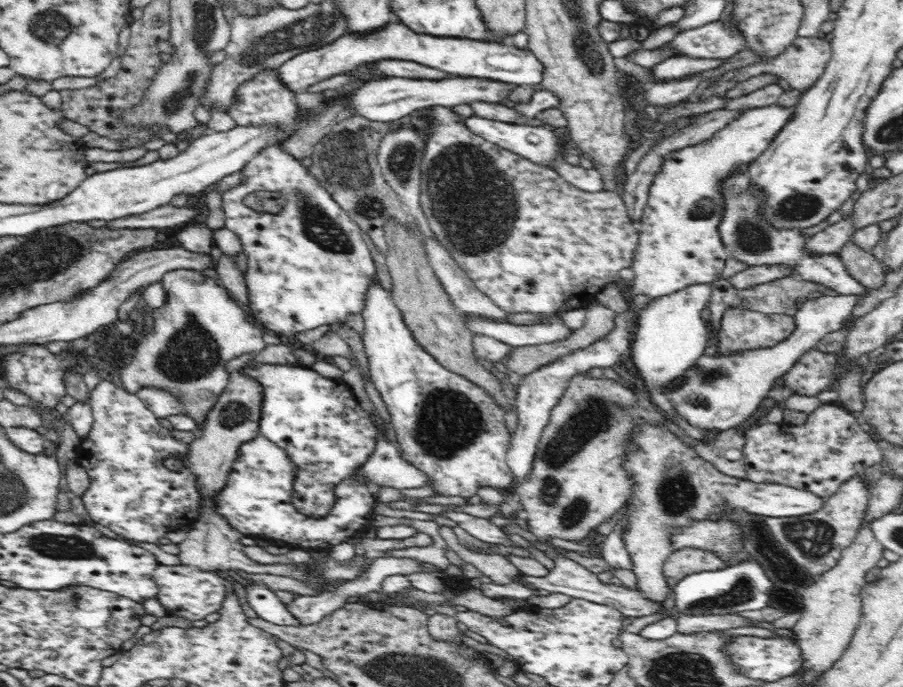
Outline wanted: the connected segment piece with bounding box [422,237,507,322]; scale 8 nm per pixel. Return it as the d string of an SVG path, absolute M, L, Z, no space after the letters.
M423 237L422 242L428 255L428 262L458 312L461 311L465 316L489 318L496 322L506 320L507 312L477 289L471 278L458 266L436 237L434 239Z

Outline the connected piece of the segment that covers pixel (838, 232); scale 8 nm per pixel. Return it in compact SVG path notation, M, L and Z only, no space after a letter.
M854 214L843 216L842 220L824 228L822 232L808 237L805 242L811 254L838 254L844 244L852 240L854 234Z

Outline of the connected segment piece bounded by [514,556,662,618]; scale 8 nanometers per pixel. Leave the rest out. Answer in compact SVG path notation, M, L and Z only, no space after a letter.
M560 557L555 560L555 566L544 577L528 576L520 574L518 580L514 580L529 588L548 590L548 592L561 592L571 596L573 599L586 599L595 603L605 604L619 610L623 616L640 618L662 612L662 603L646 599L638 589L624 587L622 584L604 584L596 577L596 574L588 571L584 566L576 563L567 557Z

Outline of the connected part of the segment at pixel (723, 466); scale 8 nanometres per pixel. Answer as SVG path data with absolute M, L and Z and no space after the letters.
M736 428L720 432L716 442L694 446L700 458L713 464L722 474L738 479L746 479L745 458L742 450L745 443L743 431L736 434Z

